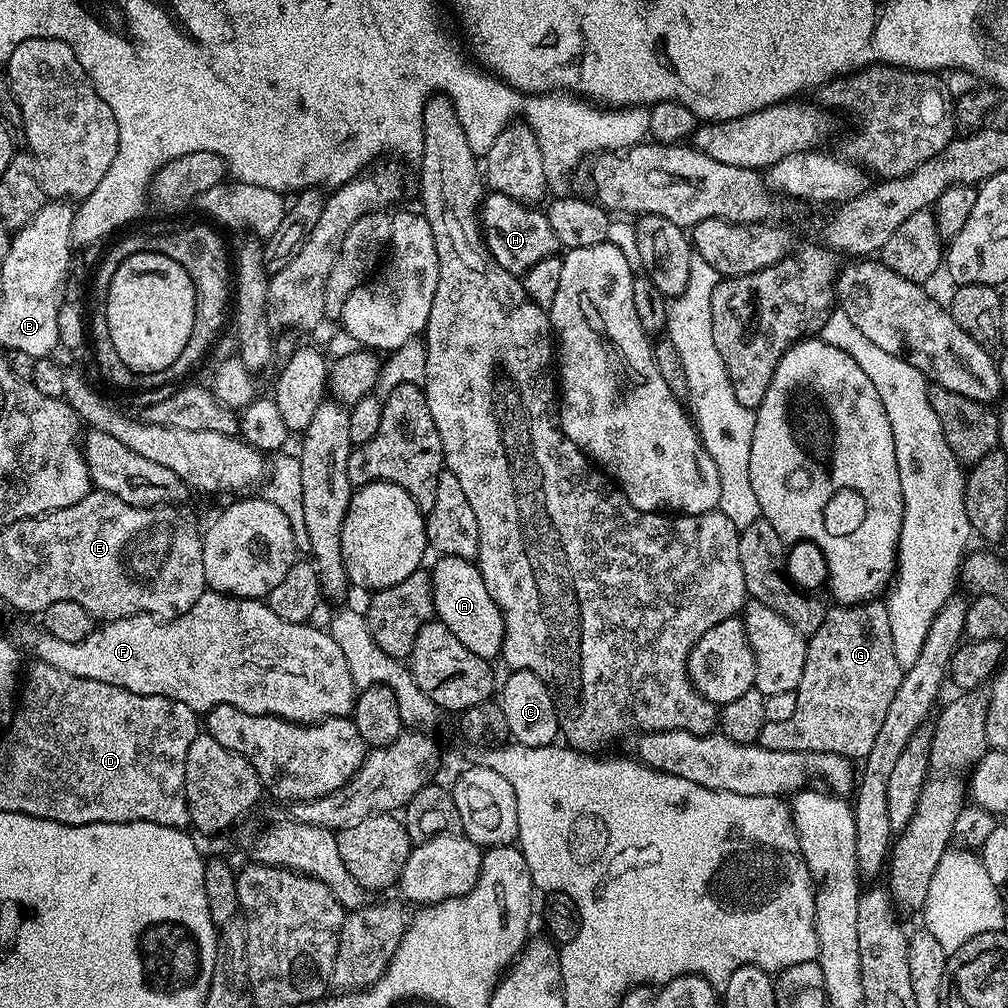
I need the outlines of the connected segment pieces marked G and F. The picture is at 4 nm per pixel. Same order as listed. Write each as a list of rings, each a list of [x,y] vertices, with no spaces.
[[[883,599],[863,604],[829,607],[818,630],[807,637],[806,666],[796,687],[794,714],[786,722],[766,722],[760,731],[760,747],[775,752],[829,752],[835,756],[864,758],[886,719],[904,672],[894,658],[890,638],[890,614]]]
[[[205,590],[202,598],[186,610],[186,614],[177,616],[175,620],[163,621],[155,616],[127,616],[121,620],[109,620],[93,627],[92,632],[82,642],[62,642],[54,638],[50,633],[37,630],[28,632],[24,636],[24,644],[36,655],[35,659],[41,664],[54,666],[54,670],[62,670],[62,674],[74,674],[74,678],[90,678],[94,682],[106,682],[110,686],[118,686],[130,690],[134,694],[146,694],[147,696],[165,696],[178,702],[186,702],[197,714],[207,713],[208,709],[225,704],[234,706],[238,710],[246,710],[255,716],[279,716],[281,720],[293,722],[319,722],[329,720],[332,716],[347,717],[353,711],[356,703],[358,689],[356,683],[350,678],[350,670],[346,670],[346,660],[342,658],[342,650],[338,650],[338,644],[334,642],[331,633],[323,627],[315,628],[315,623],[295,624],[286,622],[284,618],[278,618],[270,610],[270,606],[263,599],[242,600],[238,596],[229,596],[223,592]]]

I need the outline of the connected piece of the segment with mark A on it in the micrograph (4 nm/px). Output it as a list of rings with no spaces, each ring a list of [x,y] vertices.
[[[444,554],[437,560],[440,561],[430,568],[435,619],[445,624],[450,634],[466,646],[466,650],[474,650],[474,654],[483,660],[495,661],[495,656],[497,659],[504,650],[504,616],[490,594],[479,567],[455,554]]]

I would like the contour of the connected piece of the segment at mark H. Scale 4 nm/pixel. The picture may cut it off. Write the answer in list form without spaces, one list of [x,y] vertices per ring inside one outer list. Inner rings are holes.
[[[489,191],[479,205],[478,215],[480,230],[484,234],[484,245],[490,250],[494,262],[502,266],[502,270],[523,277],[530,266],[534,266],[534,262],[542,262],[542,258],[557,251],[554,230],[550,230],[548,217],[539,207],[523,204],[502,192]]]

